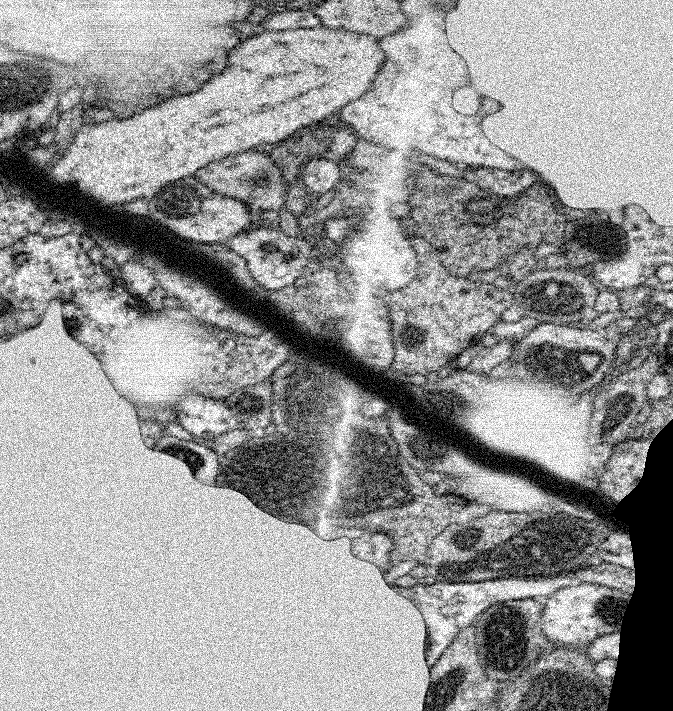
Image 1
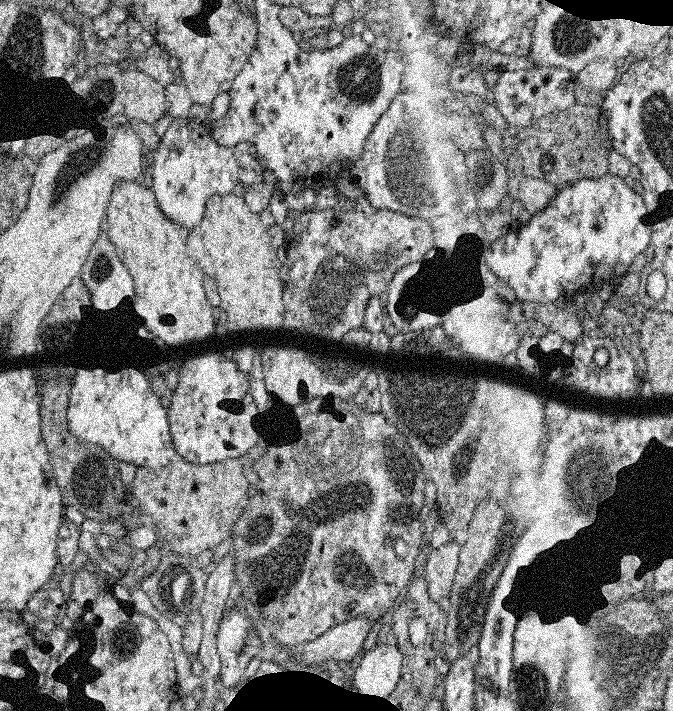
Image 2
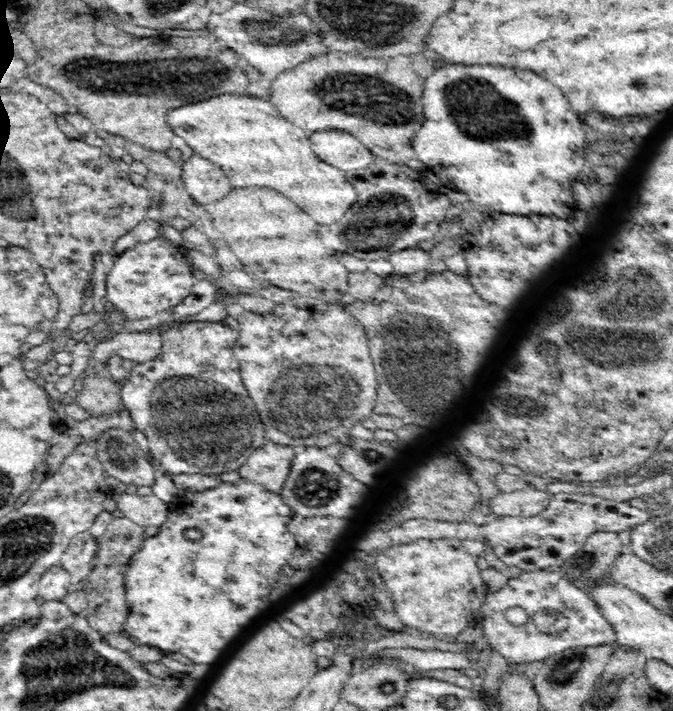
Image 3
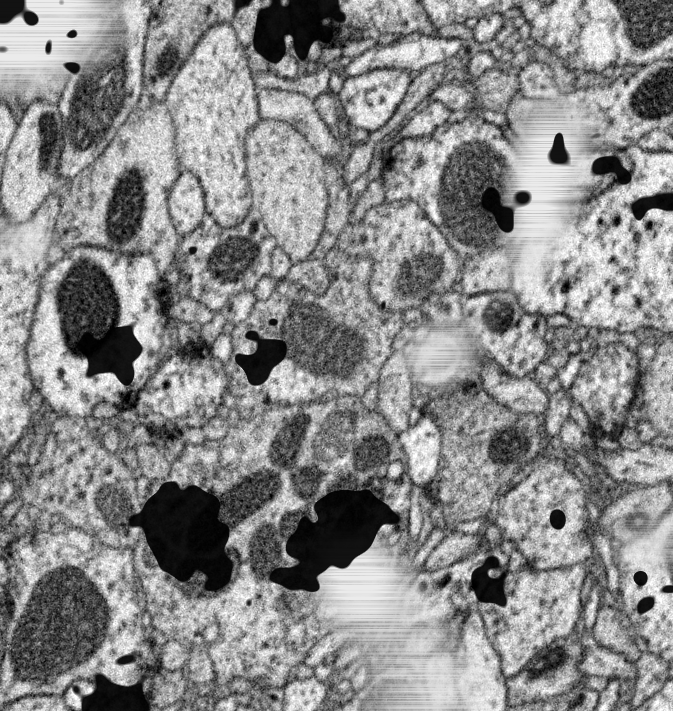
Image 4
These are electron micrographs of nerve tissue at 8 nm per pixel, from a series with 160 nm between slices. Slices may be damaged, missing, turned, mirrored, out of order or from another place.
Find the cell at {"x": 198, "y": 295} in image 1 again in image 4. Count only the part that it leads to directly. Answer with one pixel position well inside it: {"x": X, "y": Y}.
{"x": 287, "y": 177}

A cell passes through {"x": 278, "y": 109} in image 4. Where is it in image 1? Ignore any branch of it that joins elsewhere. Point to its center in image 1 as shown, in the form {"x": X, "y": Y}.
{"x": 271, "y": 87}

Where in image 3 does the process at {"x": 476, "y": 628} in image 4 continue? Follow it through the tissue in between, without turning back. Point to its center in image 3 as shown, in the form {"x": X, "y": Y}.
{"x": 638, "y": 625}

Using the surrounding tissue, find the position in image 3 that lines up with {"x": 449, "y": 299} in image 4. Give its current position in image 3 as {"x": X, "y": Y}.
{"x": 318, "y": 442}

